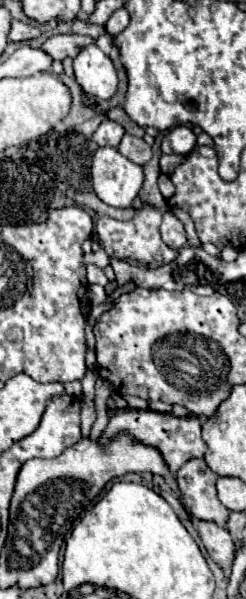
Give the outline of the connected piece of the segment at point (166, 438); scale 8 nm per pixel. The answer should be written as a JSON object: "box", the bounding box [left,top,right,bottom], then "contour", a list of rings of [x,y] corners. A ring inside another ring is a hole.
{"box":[100,408,206,474],"contour":[[[120,408],[120,410],[116,410],[116,412],[110,416],[110,422],[108,422],[106,430],[102,432],[102,438],[100,438],[100,440],[102,440],[102,446],[104,446],[110,436],[114,436],[114,434],[126,430],[126,432],[130,432],[134,438],[138,438],[140,442],[150,444],[150,446],[156,446],[156,448],[162,452],[162,456],[164,456],[164,460],[166,460],[170,472],[176,474],[188,460],[192,460],[192,458],[202,458],[202,456],[204,456],[206,444],[204,444],[204,440],[202,440],[202,436],[200,436],[200,428],[202,428],[202,424],[200,424],[200,420],[198,420],[196,416],[176,418],[176,416],[172,416],[172,414],[162,414],[162,412],[152,412],[152,410]]]}

